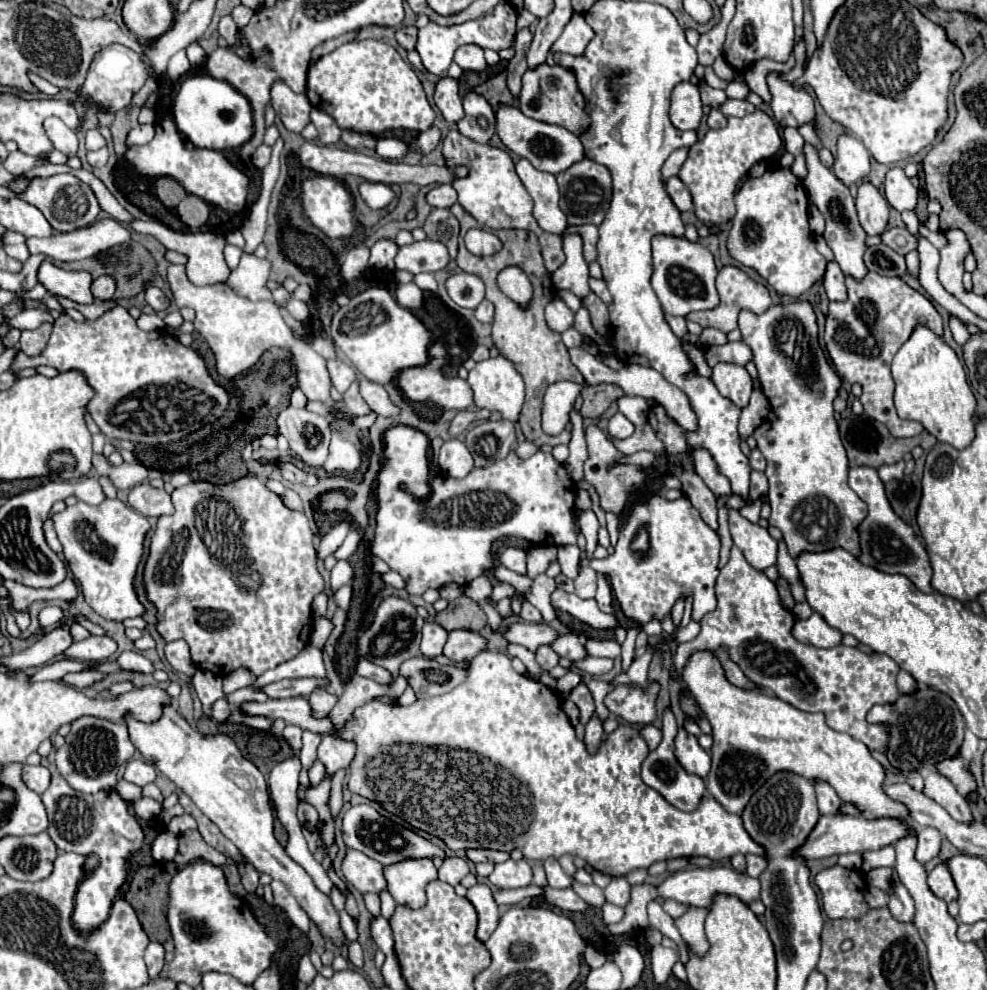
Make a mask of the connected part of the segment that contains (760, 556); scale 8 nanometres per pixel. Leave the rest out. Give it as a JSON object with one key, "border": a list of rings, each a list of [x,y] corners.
{"border":[[[730,510],[730,534],[750,566],[760,572],[776,566],[778,542],[768,534],[766,528],[748,522],[738,510]]]}

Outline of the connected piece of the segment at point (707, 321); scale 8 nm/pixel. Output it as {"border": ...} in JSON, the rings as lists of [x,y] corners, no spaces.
{"border":[[[724,266],[720,272],[718,272],[718,294],[720,294],[720,306],[714,308],[714,310],[704,310],[704,312],[692,312],[690,316],[686,316],[686,320],[692,320],[692,322],[698,322],[702,328],[718,328],[722,332],[730,332],[734,328],[738,328],[738,314],[742,310],[750,310],[754,314],[762,314],[766,312],[770,306],[772,306],[772,300],[770,300],[770,294],[766,290],[766,286],[754,282],[752,278],[748,278],[742,270],[734,268],[734,266]]]}

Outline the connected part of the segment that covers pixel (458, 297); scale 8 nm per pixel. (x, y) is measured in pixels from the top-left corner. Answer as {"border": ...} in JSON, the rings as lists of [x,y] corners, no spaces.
{"border":[[[454,272],[446,280],[448,296],[462,308],[476,310],[478,304],[484,300],[484,282],[476,274],[468,272]]]}

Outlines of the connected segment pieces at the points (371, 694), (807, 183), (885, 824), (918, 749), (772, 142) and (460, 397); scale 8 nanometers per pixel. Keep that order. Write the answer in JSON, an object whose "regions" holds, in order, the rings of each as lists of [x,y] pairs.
{"regions":[[[[354,676],[350,680],[350,684],[346,684],[344,694],[340,696],[340,702],[332,708],[330,716],[334,716],[334,720],[346,720],[346,716],[350,716],[350,712],[354,712],[354,708],[364,706],[364,704],[372,702],[374,698],[402,696],[406,686],[408,684],[402,676],[398,676],[392,684],[372,684],[372,680],[368,680],[368,678]]],[[[810,144],[804,146],[804,154],[806,154],[806,164],[808,164],[808,176],[804,180],[804,188],[808,194],[808,200],[812,204],[818,206],[818,210],[822,212],[824,220],[826,220],[826,230],[824,230],[824,240],[826,244],[832,248],[836,262],[840,264],[842,272],[846,276],[852,276],[856,280],[862,280],[868,274],[868,268],[862,260],[864,252],[868,250],[866,246],[866,232],[858,222],[858,214],[856,214],[856,206],[854,206],[854,198],[848,192],[848,186],[844,186],[832,170],[828,170],[820,160],[818,160],[818,152],[814,152],[814,148],[810,148]]],[[[838,814],[838,816],[820,816],[812,832],[808,834],[806,842],[794,850],[794,856],[800,856],[804,860],[810,858],[824,858],[832,854],[848,854],[848,852],[866,852],[866,850],[878,850],[886,844],[894,844],[894,840],[900,840],[910,832],[910,824],[906,820],[866,820],[862,816],[850,816],[850,814]]],[[[920,686],[916,694],[910,696],[902,694],[894,704],[874,706],[868,712],[868,720],[888,724],[892,738],[886,756],[892,766],[902,770],[902,774],[920,770],[926,764],[934,766],[938,760],[956,756],[964,738],[964,720],[954,700],[950,700],[946,694],[934,688],[924,688],[924,686]]],[[[754,112],[742,118],[728,118],[728,124],[720,130],[708,130],[702,140],[698,140],[688,150],[686,162],[678,170],[678,178],[686,184],[692,194],[694,214],[704,224],[724,224],[728,222],[734,208],[734,194],[738,184],[746,178],[750,168],[760,160],[772,160],[782,148],[782,138],[774,120],[764,112]]],[[[436,340],[432,342],[429,348],[429,361],[424,366],[406,368],[402,372],[398,372],[396,376],[396,386],[400,388],[402,396],[410,402],[430,401],[438,404],[444,410],[466,410],[472,406],[472,392],[466,380],[460,378],[452,378],[442,373],[442,368],[447,364],[448,344],[444,340]]]]}

